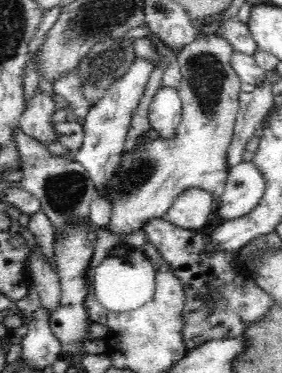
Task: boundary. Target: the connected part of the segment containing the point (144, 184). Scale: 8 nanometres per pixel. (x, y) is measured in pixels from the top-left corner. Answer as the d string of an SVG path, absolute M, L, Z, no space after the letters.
M218 34L195 38L193 42L180 48L176 54L177 64L181 69L181 88L178 90L182 101L182 119L174 130L173 138L160 138L153 133L139 136L136 146L131 151L122 154L120 170L111 180L106 200L112 206L111 218L107 231L119 237L127 237L132 233L142 231L144 225L151 220L164 218L168 208L177 196L192 188L200 188L207 192L218 192L228 178L227 152L233 138L237 113L240 109L239 94L241 80L231 66L230 58L234 48Z

